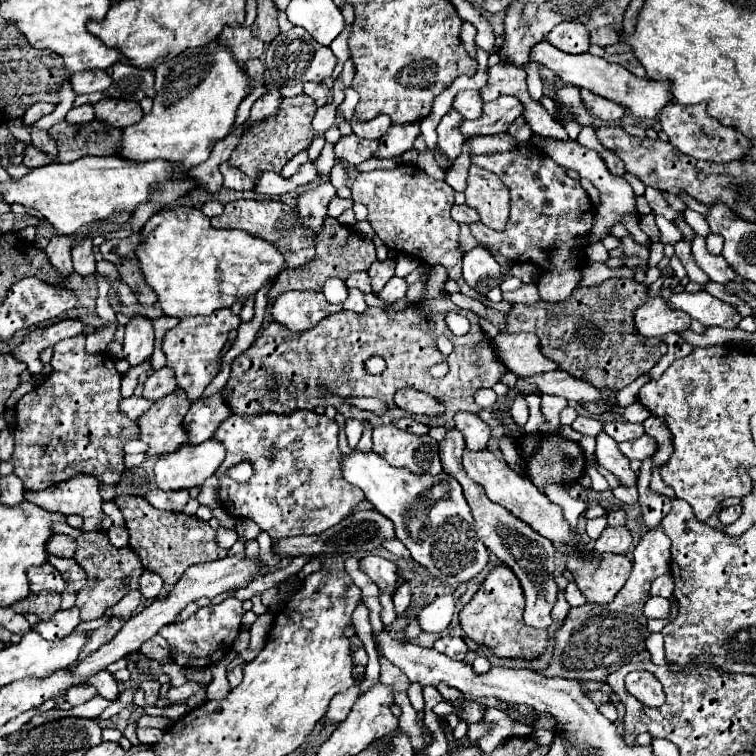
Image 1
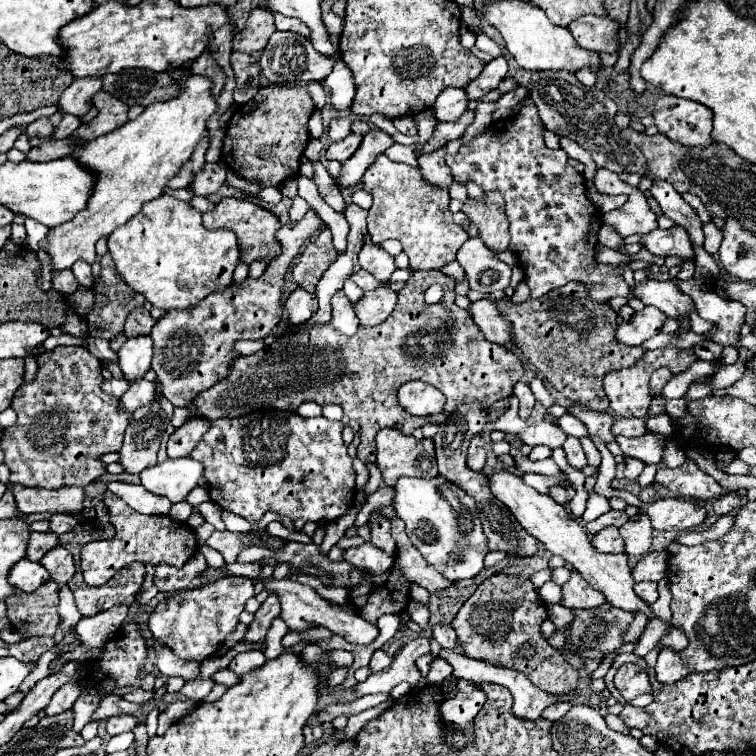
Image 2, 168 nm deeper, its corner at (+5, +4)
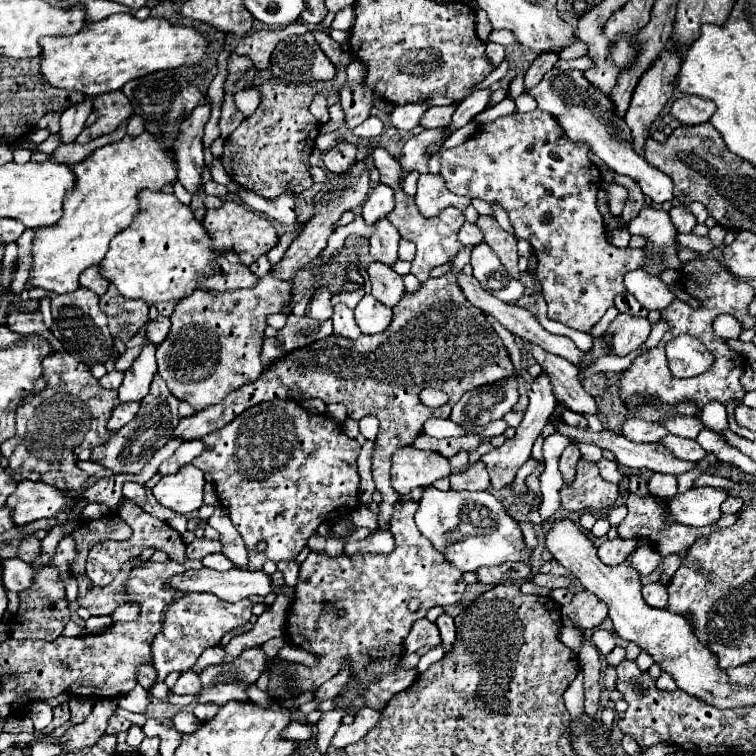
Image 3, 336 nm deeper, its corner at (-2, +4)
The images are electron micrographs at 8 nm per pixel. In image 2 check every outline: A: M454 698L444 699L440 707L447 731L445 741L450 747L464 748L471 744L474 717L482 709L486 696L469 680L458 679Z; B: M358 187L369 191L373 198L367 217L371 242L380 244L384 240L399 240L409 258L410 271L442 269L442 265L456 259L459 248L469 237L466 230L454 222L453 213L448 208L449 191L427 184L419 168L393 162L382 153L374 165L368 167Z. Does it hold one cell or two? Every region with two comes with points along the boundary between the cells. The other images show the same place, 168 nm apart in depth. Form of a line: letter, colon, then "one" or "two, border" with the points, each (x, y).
A: one
B: one

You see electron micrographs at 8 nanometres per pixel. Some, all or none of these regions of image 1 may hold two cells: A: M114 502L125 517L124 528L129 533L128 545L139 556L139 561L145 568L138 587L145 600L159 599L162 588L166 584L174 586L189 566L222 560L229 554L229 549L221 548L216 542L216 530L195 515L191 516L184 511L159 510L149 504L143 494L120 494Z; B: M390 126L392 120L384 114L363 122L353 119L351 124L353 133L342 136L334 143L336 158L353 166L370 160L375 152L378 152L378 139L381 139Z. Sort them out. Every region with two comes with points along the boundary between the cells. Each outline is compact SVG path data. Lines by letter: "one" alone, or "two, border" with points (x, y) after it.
A: two, border (145, 571), (147, 569), (154, 571), (165, 584)
B: two, border (353, 133), (360, 137), (377, 139)

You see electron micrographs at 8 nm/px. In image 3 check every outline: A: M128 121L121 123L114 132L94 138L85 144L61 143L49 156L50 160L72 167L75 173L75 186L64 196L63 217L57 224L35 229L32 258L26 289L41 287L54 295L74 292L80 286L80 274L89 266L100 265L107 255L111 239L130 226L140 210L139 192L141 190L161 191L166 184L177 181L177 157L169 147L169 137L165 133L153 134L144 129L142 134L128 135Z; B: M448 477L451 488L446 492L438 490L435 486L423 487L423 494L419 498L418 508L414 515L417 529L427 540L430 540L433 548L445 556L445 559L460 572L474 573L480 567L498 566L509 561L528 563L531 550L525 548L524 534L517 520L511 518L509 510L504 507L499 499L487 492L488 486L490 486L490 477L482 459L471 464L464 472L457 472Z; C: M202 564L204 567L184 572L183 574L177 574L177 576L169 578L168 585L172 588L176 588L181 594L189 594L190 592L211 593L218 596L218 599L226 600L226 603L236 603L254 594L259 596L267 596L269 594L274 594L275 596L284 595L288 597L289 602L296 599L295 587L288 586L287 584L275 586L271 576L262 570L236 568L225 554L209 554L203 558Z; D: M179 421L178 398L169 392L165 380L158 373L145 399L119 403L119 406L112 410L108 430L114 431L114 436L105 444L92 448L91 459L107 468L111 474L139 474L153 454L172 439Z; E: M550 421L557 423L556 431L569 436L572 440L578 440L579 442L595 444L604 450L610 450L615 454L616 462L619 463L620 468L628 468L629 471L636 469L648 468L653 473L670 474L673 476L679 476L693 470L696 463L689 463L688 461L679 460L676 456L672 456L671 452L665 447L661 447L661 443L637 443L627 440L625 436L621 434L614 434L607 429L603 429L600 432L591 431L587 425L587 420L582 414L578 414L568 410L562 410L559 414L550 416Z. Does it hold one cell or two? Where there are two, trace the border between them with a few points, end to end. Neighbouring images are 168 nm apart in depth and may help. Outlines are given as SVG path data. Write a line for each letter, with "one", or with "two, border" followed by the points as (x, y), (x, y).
A: two, border (127, 135), (125, 134), (116, 141), (97, 147), (83, 160), (71, 166)
B: two, border (450, 489), (468, 490), (486, 491)
C: two, border (204, 567), (213, 567), (220, 570), (234, 567)
D: two, border (141, 401), (136, 414), (114, 431)
E: two, border (559, 414), (558, 417), (571, 426), (587, 427)

